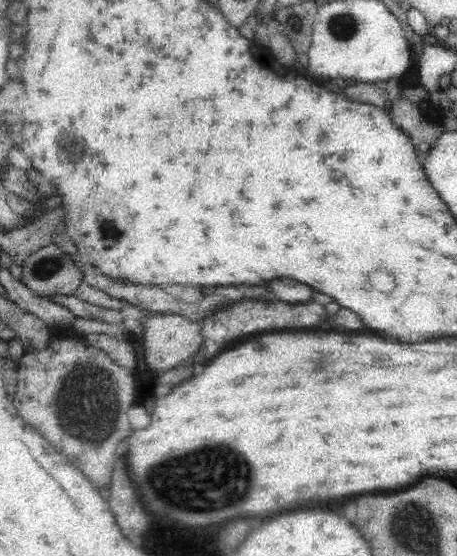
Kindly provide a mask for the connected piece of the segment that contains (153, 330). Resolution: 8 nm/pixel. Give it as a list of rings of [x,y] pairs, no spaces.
[[[162,312],[144,317],[143,332],[138,339],[138,346],[144,349],[149,369],[158,373],[168,371],[183,359],[194,355],[203,342],[201,321],[194,321],[180,313]]]

